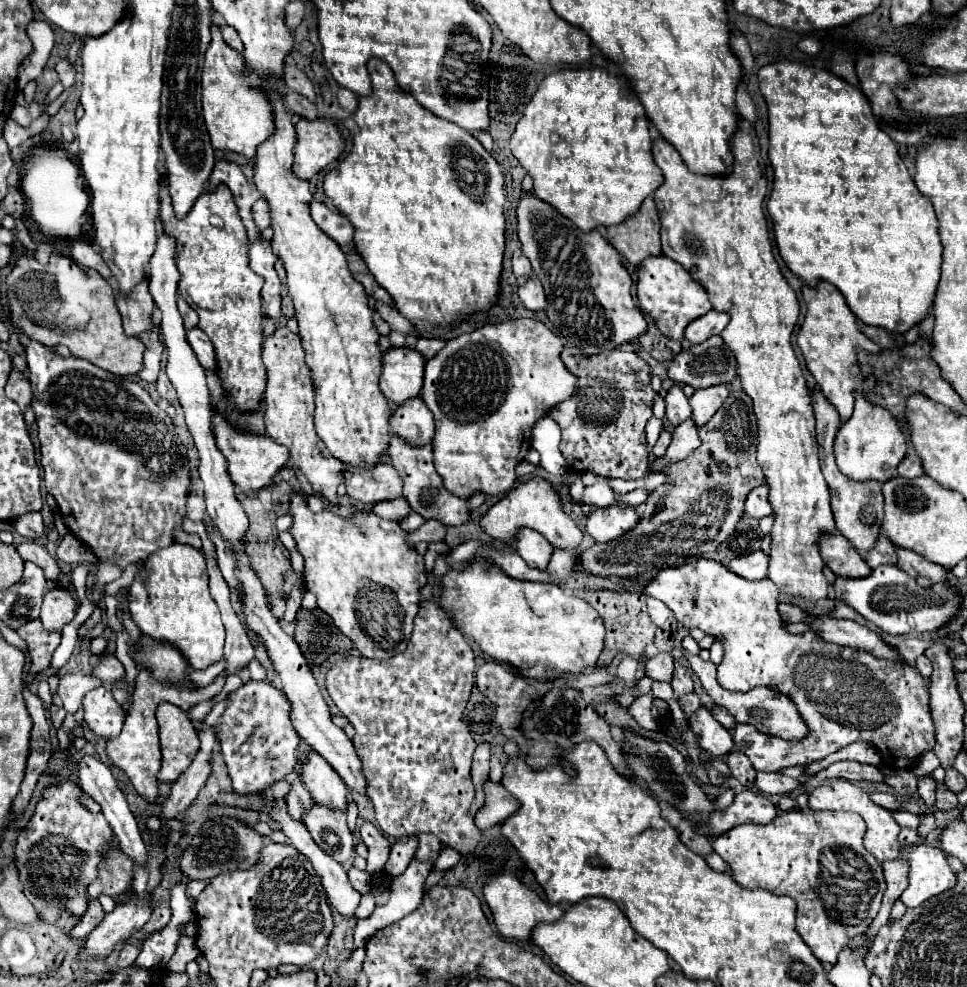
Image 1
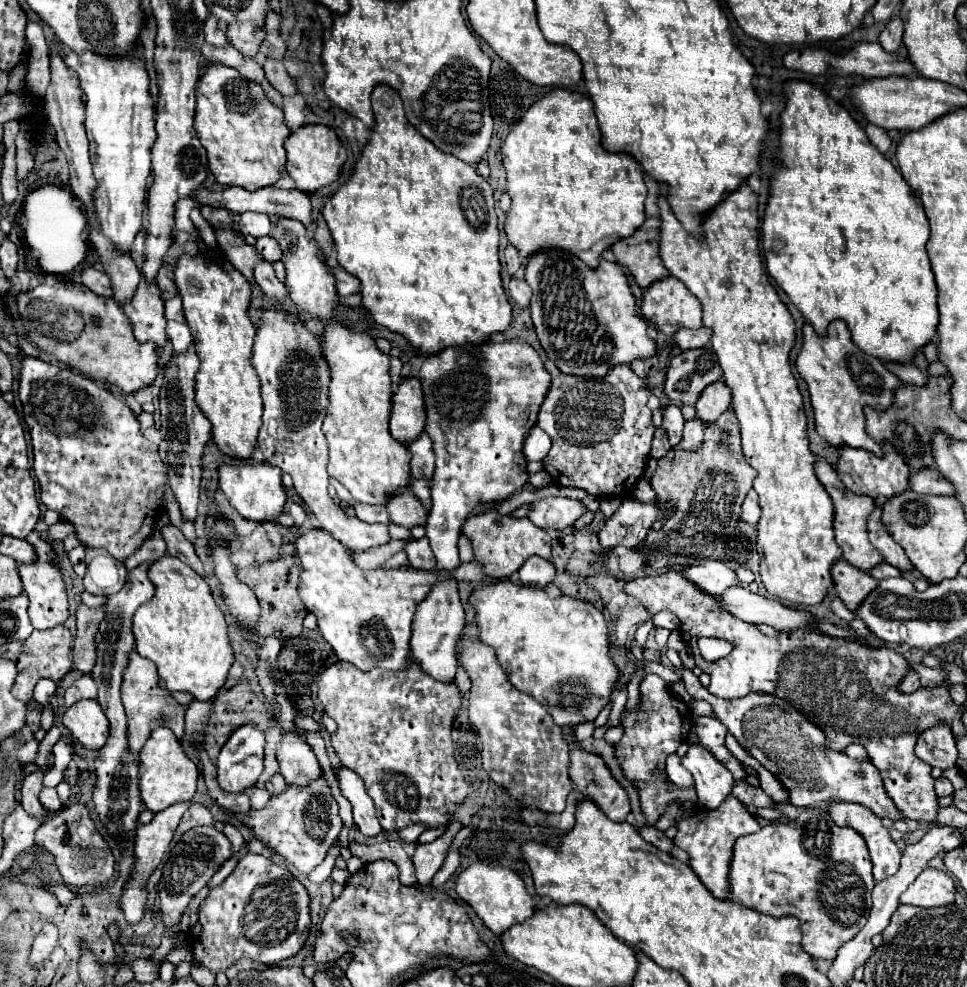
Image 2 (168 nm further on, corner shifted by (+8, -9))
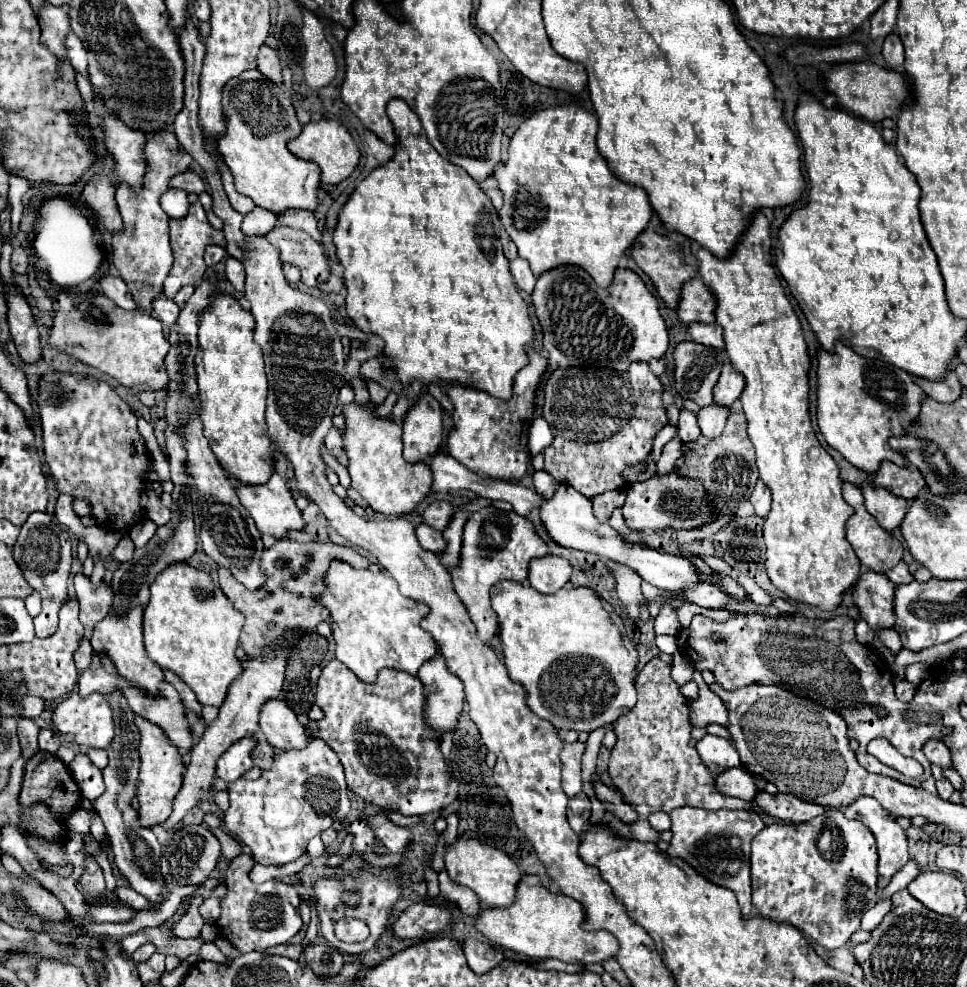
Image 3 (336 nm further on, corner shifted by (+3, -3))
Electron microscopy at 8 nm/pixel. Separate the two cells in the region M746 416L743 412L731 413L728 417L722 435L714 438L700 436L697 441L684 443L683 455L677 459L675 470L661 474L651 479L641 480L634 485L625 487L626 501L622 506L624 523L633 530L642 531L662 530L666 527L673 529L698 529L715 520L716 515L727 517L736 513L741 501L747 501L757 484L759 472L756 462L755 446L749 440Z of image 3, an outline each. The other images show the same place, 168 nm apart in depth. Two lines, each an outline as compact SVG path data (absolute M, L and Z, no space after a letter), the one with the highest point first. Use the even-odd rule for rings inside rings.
M743 412L731 413L722 435L714 438L700 436L697 441L684 443L683 455L677 459L675 472L680 477L701 481L714 502L719 517L736 513L741 501L747 501L757 484L759 472L755 446L749 440L746 416Z
M675 470L661 474L651 479L641 480L634 485L625 487L625 505L622 506L624 523L633 530L642 531L662 530L666 527L673 529L698 529L708 525L716 518L714 502L707 494L701 481L680 477Z

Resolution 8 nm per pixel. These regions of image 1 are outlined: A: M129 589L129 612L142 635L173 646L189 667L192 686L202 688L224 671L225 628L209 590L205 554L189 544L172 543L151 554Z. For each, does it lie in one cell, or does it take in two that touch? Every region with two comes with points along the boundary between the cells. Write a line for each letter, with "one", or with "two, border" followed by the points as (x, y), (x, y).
A: two, border (222, 660), (203, 669), (196, 670), (191, 668), (189, 670)

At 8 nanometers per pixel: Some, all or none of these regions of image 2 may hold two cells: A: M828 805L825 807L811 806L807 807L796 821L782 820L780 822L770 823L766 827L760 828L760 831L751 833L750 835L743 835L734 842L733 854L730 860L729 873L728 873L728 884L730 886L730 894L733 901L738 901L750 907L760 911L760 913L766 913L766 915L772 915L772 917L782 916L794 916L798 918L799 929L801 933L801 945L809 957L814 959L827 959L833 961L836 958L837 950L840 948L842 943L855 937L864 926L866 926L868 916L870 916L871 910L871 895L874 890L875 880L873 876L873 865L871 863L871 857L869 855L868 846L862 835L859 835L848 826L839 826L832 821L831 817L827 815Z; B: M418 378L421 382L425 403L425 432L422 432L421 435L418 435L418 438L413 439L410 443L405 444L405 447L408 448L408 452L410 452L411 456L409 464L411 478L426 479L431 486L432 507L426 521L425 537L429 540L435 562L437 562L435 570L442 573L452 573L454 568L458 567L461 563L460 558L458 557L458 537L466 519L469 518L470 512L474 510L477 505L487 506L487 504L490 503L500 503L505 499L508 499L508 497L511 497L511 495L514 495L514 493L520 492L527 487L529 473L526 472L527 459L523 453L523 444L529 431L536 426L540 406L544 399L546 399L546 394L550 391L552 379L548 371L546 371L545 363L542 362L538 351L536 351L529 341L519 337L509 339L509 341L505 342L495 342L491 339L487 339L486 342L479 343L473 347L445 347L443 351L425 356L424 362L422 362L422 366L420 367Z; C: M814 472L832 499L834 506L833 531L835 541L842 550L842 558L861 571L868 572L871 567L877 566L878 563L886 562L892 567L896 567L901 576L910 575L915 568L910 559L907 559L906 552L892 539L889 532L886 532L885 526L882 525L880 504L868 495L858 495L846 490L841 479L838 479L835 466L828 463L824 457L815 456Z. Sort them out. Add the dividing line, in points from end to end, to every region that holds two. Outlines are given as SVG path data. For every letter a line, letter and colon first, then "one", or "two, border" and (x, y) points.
A: one
B: two, border (425, 431), (432, 443), (434, 456), (434, 468), (430, 482)
C: two, border (878, 503), (867, 519), (866, 530), (869, 543), (879, 553), (883, 561)

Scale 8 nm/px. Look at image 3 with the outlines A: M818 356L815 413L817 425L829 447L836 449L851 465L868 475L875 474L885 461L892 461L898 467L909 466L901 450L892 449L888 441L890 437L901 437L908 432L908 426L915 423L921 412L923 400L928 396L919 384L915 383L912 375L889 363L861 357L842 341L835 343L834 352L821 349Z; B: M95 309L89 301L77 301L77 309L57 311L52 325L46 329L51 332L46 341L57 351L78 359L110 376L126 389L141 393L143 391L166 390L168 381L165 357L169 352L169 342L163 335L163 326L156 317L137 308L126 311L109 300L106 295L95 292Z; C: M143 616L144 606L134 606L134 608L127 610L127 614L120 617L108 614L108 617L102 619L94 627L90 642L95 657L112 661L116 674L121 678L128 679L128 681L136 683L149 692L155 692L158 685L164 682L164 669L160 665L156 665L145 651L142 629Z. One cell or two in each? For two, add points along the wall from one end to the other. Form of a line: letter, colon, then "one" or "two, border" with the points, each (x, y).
A: one
B: one
C: one

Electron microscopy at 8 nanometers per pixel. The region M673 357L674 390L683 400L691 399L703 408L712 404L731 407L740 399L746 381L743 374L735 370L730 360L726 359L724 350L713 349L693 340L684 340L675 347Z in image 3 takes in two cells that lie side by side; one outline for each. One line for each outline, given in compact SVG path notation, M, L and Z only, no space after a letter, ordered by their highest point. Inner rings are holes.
M684 340L675 347L673 357L674 390L701 408L714 404L713 389L726 359L724 350Z
M725 359L718 383L713 389L714 404L731 407L740 399L746 381L743 374L733 368L730 360Z

